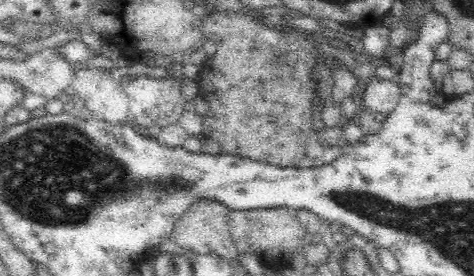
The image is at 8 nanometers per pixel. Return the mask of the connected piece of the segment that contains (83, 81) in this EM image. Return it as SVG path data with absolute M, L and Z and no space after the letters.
M82 67L74 72L72 84L79 106L85 106L91 112L90 118L97 118L111 124L129 124L128 96L123 90L121 82L115 81L107 69Z

